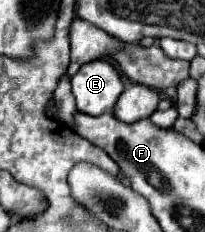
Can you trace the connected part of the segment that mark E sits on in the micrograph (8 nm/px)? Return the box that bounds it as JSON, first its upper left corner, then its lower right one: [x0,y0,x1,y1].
[72,60,122,116]

